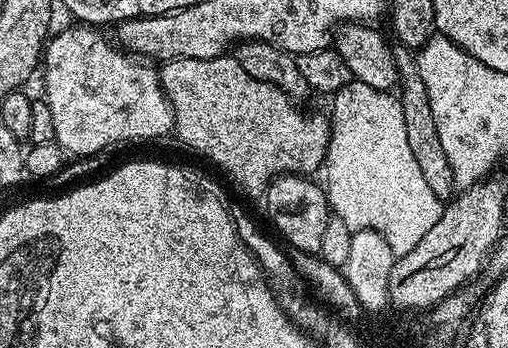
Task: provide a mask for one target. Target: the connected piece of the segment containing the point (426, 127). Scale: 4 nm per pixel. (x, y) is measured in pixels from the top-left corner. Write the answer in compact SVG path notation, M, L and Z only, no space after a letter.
M401 45L394 47L394 60L398 70L397 86L402 87L400 100L404 111L405 133L407 133L409 146L413 156L416 157L429 188L436 193L436 197L443 201L449 200L455 194L454 177L448 165L448 153L440 142L440 132L436 129L436 117L432 113L432 105L428 102L428 85L424 85L424 77L420 77L418 56L413 50Z

